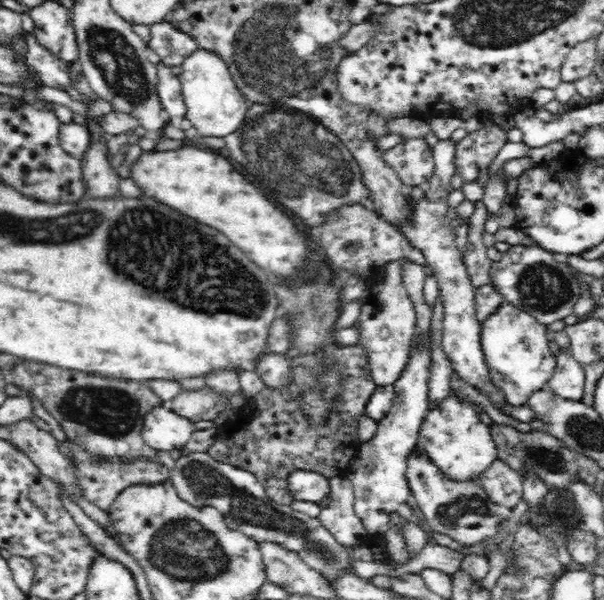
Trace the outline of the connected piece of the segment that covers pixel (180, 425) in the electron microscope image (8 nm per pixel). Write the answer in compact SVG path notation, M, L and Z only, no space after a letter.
M168 406L154 407L143 421L145 443L157 451L181 449L196 430L194 422L181 417Z

